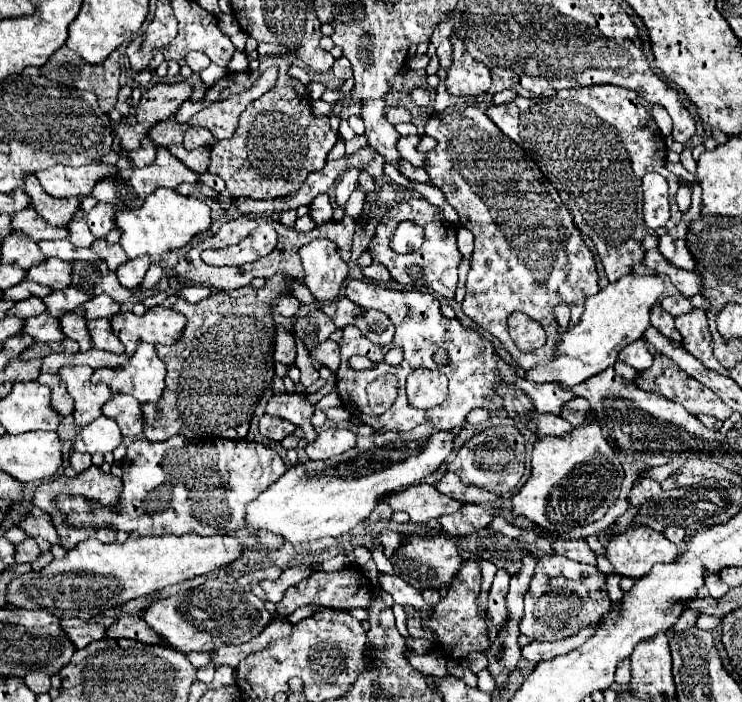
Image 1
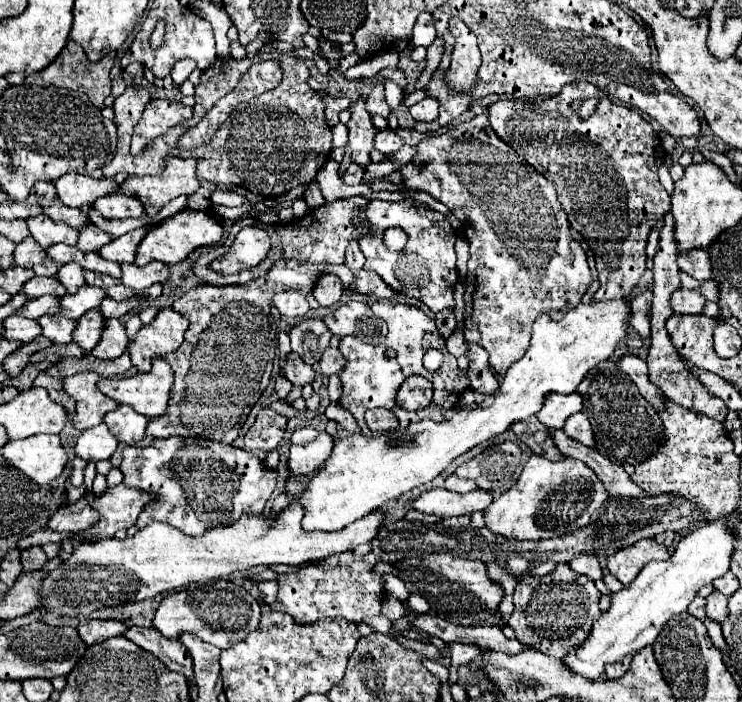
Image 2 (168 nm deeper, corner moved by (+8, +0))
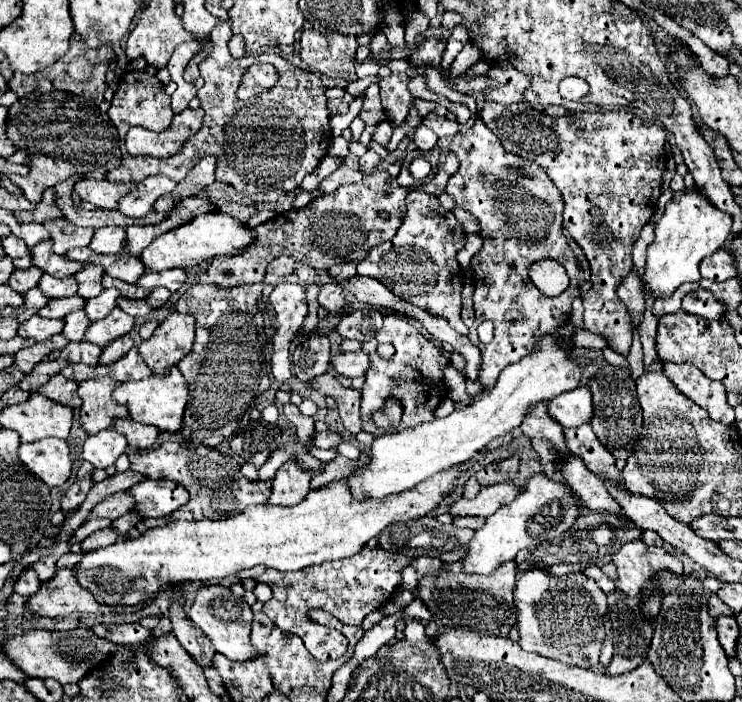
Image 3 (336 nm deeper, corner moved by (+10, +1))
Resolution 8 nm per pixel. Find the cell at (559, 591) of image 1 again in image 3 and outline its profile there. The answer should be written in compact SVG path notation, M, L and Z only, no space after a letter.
M527 570L519 574L513 596L515 596L517 612L519 612L519 634L521 634L519 646L523 650L535 652L535 654L541 654L545 658L553 658L565 664L581 666L581 668L593 668L599 664L601 644L605 640L603 616L607 614L607 596L591 578L587 578L583 572L565 574L557 578L543 570Z

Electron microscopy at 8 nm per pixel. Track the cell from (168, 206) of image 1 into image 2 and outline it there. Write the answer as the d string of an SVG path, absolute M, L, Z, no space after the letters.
M189 207L181 209L179 213L175 213L175 215L159 221L159 223L153 223L153 225L147 227L147 233L145 233L143 241L137 245L137 251L135 251L135 265L147 265L153 259L157 259L161 263L167 263L167 265L179 263L195 247L219 243L221 235L223 235L223 229L221 229L219 221L211 213L195 211L195 209L189 209Z

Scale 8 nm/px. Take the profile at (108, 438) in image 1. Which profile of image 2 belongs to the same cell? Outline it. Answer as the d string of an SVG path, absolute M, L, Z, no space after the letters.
M105 423L83 431L75 443L75 453L85 461L109 459L117 449L117 439L107 431Z

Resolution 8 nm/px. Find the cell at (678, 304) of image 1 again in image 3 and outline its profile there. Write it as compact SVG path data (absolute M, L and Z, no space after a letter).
M701 288L683 298L683 310L707 320L723 320L725 316L725 306L711 292Z

